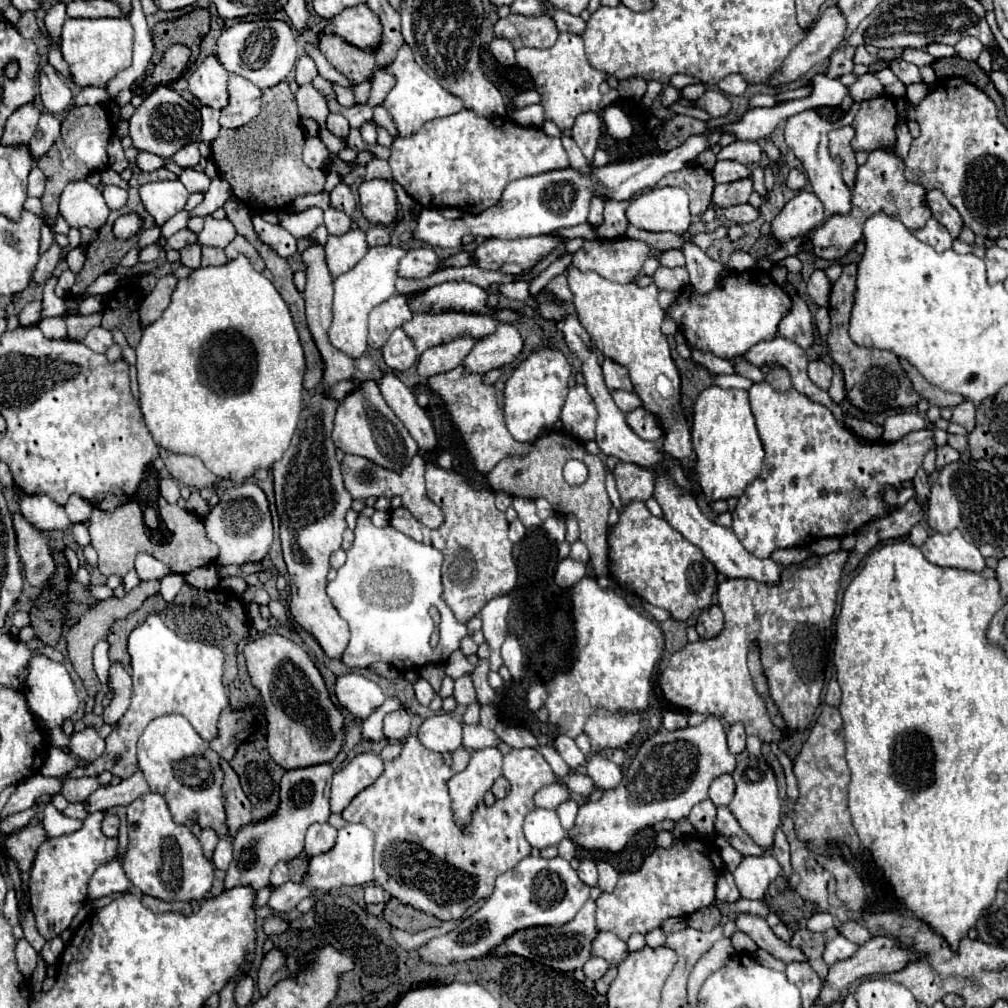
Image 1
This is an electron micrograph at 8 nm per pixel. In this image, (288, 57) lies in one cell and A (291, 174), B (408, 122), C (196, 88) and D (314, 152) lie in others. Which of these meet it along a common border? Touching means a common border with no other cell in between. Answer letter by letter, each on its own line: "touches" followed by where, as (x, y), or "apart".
A: touches (275, 85)
B: apart
C: touches (221, 64)
D: apart

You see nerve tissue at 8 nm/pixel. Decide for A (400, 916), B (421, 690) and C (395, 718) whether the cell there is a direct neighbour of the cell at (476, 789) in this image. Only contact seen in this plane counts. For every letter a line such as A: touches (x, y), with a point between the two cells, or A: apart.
A: apart
B: apart
C: apart

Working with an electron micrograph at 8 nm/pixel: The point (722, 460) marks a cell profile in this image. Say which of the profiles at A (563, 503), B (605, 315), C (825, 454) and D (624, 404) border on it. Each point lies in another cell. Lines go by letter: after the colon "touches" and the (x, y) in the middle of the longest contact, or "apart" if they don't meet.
A: apart
B: touches (693, 448)
C: touches (760, 441)
D: apart

